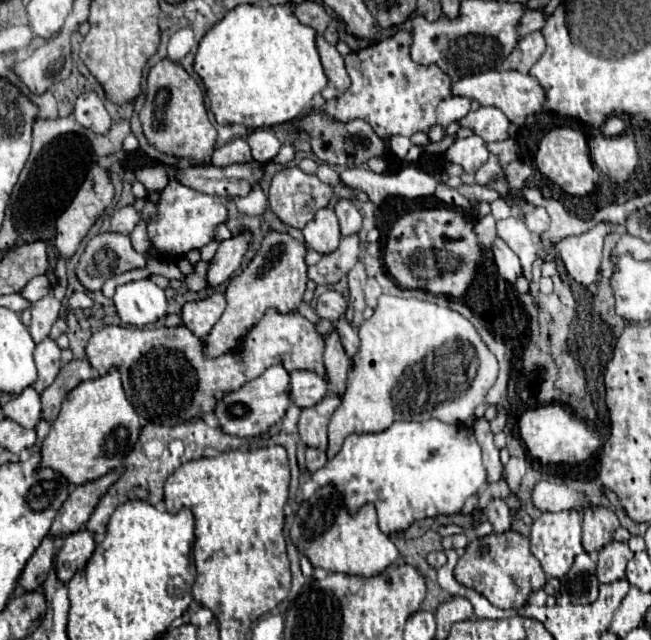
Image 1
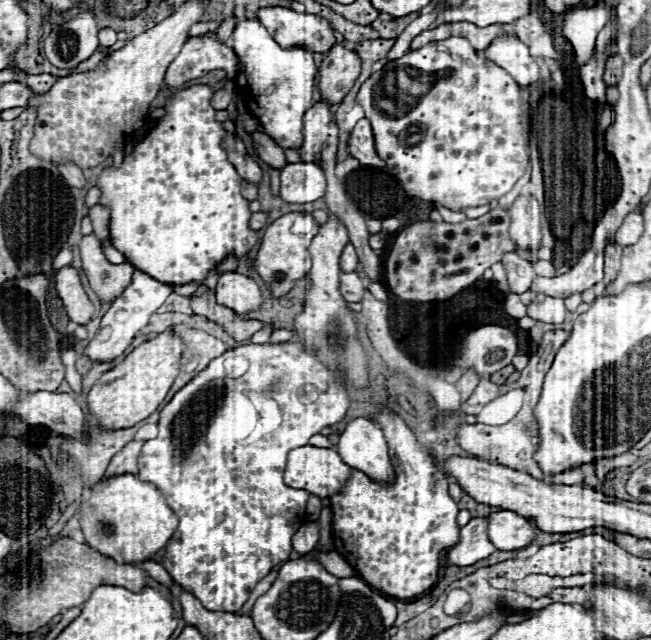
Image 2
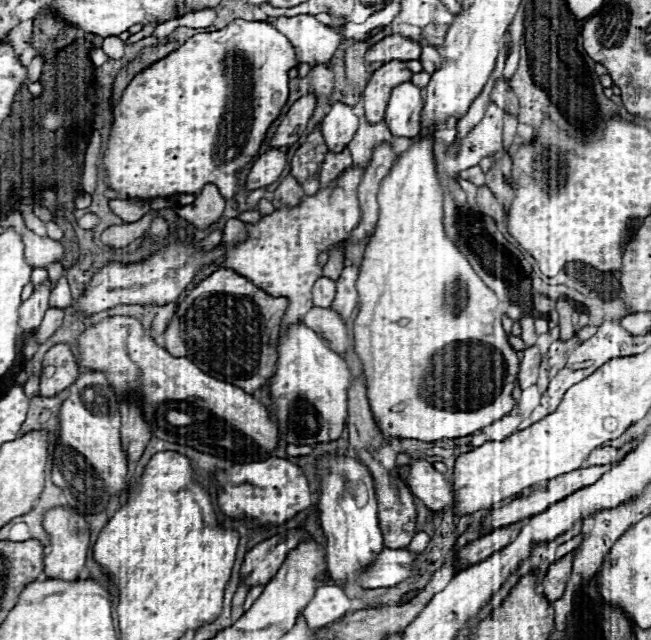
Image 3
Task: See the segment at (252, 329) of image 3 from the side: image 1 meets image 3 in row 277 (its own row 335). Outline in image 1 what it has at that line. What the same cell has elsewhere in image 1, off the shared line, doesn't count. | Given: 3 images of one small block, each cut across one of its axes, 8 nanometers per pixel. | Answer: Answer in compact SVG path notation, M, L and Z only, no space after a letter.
M268 232L260 244L260 250L252 258L252 262L240 272L238 278L228 282L224 292L226 296L226 310L212 328L212 334L206 338L206 354L220 356L228 350L234 350L242 336L264 316L268 308L276 308L278 312L294 312L306 290L306 254L308 248L304 242L298 242L286 232Z

